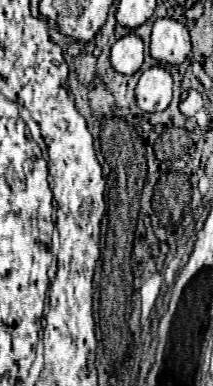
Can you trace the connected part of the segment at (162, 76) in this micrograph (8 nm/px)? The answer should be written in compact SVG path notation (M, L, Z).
M156 64L142 72L136 84L136 104L144 112L162 112L172 100L172 76L170 72Z

